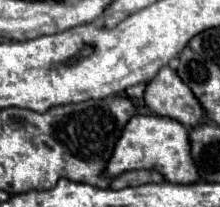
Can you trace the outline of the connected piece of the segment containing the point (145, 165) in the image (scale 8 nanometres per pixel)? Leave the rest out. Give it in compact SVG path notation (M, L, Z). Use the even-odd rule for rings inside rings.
M134 115L128 121L122 137L118 139L118 145L114 149L110 165L106 169L106 177L114 179L126 171L132 171L132 169L156 169L170 183L194 183L194 181L198 181L200 175L198 175L198 169L196 169L192 153L190 153L188 129L170 117Z

